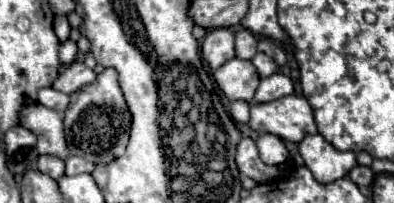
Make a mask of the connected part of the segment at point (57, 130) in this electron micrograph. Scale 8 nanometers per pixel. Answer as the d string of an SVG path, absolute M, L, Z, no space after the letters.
M40 103L26 105L22 111L20 125L36 133L38 137L36 149L40 155L54 155L58 159L66 159L70 155L66 147L62 117L56 111L48 107L40 107Z

